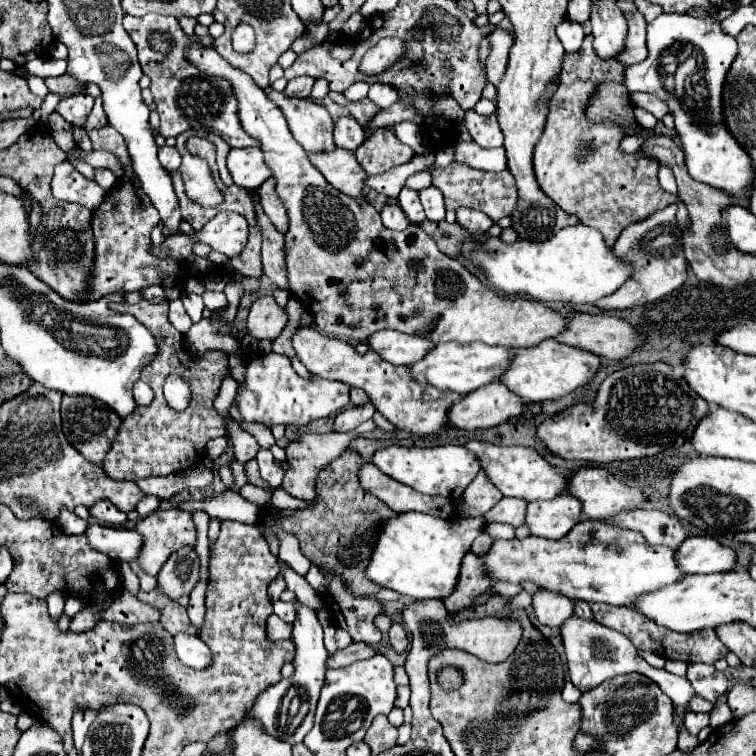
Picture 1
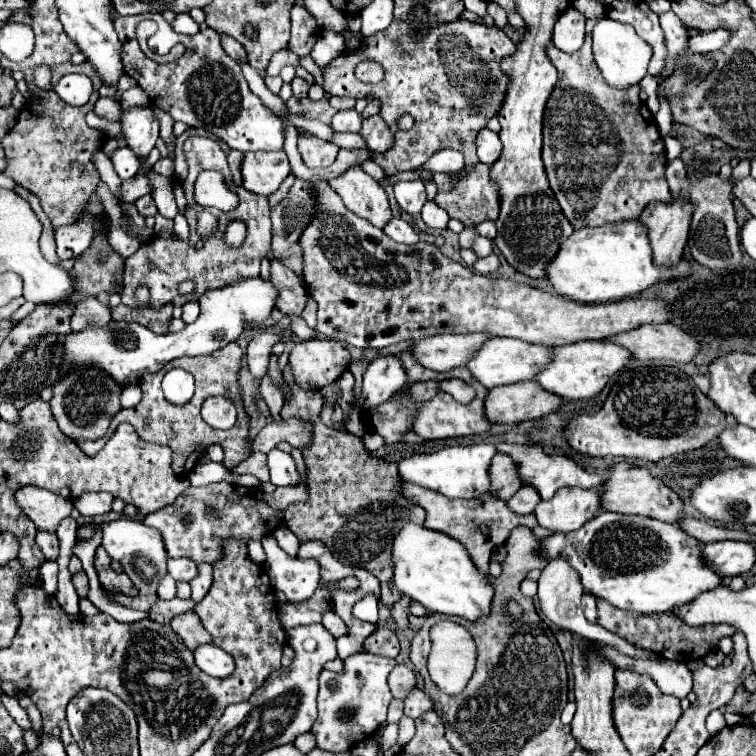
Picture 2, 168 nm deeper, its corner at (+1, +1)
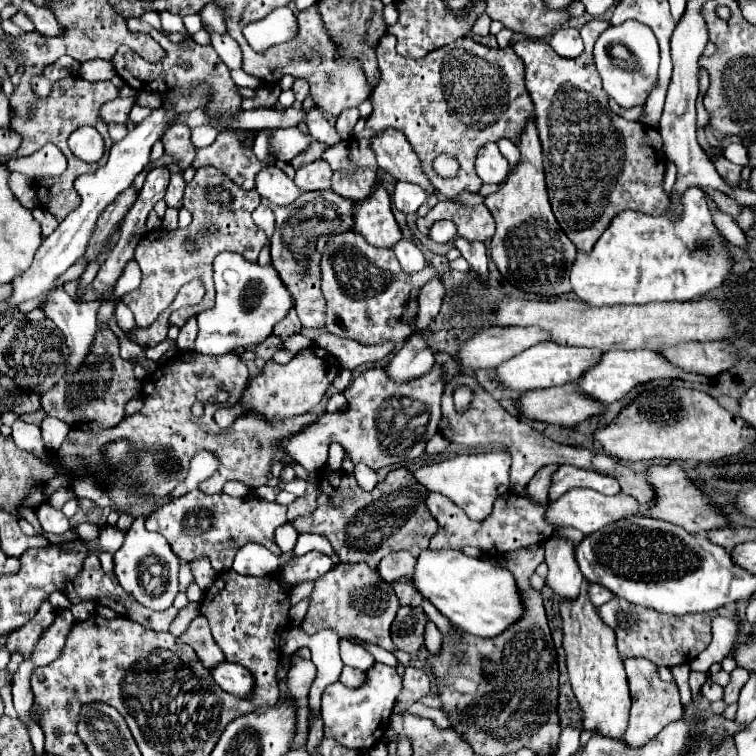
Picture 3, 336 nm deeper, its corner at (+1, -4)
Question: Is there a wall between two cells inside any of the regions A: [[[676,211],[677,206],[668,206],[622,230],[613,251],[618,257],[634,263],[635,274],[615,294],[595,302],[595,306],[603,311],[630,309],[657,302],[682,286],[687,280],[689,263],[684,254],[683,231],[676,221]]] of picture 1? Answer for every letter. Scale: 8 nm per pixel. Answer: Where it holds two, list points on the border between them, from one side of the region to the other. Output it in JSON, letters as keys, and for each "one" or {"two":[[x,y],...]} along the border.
{"A":"one"}

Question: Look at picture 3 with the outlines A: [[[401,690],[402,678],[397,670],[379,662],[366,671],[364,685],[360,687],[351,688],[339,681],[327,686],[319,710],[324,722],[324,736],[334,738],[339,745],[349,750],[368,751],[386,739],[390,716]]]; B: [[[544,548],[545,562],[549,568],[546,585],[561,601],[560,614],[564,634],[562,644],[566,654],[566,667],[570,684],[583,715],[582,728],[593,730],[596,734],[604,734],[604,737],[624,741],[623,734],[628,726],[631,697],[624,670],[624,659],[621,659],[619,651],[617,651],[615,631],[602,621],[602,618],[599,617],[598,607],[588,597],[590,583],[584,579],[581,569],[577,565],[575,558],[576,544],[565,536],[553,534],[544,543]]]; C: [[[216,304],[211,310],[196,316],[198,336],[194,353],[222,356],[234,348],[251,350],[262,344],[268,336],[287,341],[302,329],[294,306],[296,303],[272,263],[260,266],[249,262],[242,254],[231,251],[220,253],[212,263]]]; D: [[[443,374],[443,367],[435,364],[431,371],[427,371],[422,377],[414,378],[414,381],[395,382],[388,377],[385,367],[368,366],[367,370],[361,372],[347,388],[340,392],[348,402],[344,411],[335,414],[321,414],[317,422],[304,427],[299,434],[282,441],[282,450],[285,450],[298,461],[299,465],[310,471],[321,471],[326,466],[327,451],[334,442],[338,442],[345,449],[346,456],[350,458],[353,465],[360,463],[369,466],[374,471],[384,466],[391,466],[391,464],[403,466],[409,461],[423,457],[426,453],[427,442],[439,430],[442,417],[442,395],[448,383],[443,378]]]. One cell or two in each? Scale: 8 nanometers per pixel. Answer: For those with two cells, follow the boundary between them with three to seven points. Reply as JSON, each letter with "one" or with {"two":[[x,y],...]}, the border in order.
{"A":"one","B":{"two":[[584,579],[578,595],[571,600],[563,600],[561,602]]},"C":{"two":[[293,309],[273,327],[272,334]]},"D":"one"}

